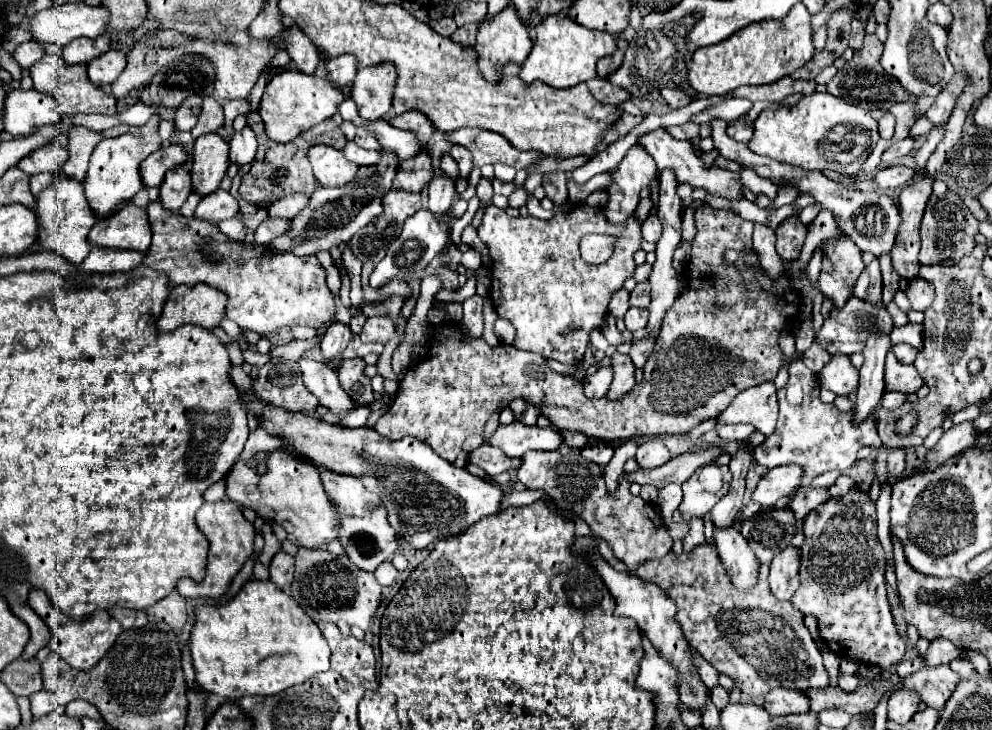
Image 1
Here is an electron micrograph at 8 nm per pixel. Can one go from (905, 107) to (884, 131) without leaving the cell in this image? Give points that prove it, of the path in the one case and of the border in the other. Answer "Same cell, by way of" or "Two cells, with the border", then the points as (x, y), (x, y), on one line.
Two cells, with the border (889, 112), (892, 113), (896, 118), (895, 132), (891, 140)

